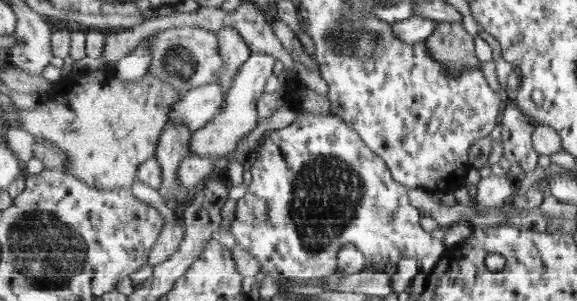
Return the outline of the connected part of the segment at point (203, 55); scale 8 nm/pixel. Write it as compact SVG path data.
M176 26L147 38L152 45L152 65L149 72L181 93L219 83L224 75L224 60L220 52L217 32L203 27Z

